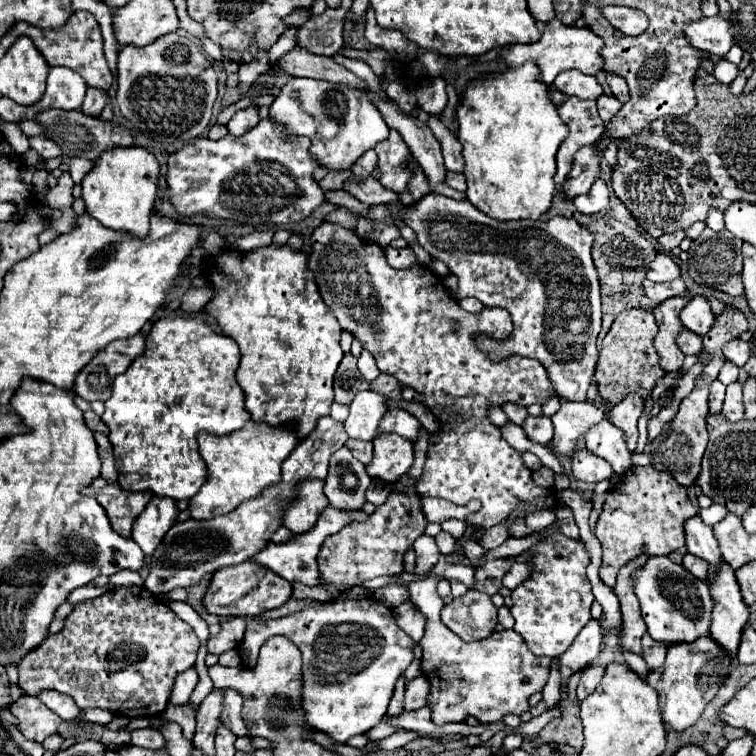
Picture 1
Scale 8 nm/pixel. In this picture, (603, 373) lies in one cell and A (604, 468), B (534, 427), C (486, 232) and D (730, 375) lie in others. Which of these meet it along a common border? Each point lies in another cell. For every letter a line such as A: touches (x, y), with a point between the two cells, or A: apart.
A: apart
B: apart
C: touches (595, 366)
D: apart

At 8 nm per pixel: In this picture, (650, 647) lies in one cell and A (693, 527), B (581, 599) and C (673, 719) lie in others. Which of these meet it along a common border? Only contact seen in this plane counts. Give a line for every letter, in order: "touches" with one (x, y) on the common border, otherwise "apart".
A: apart
B: apart
C: touches (662, 663)

